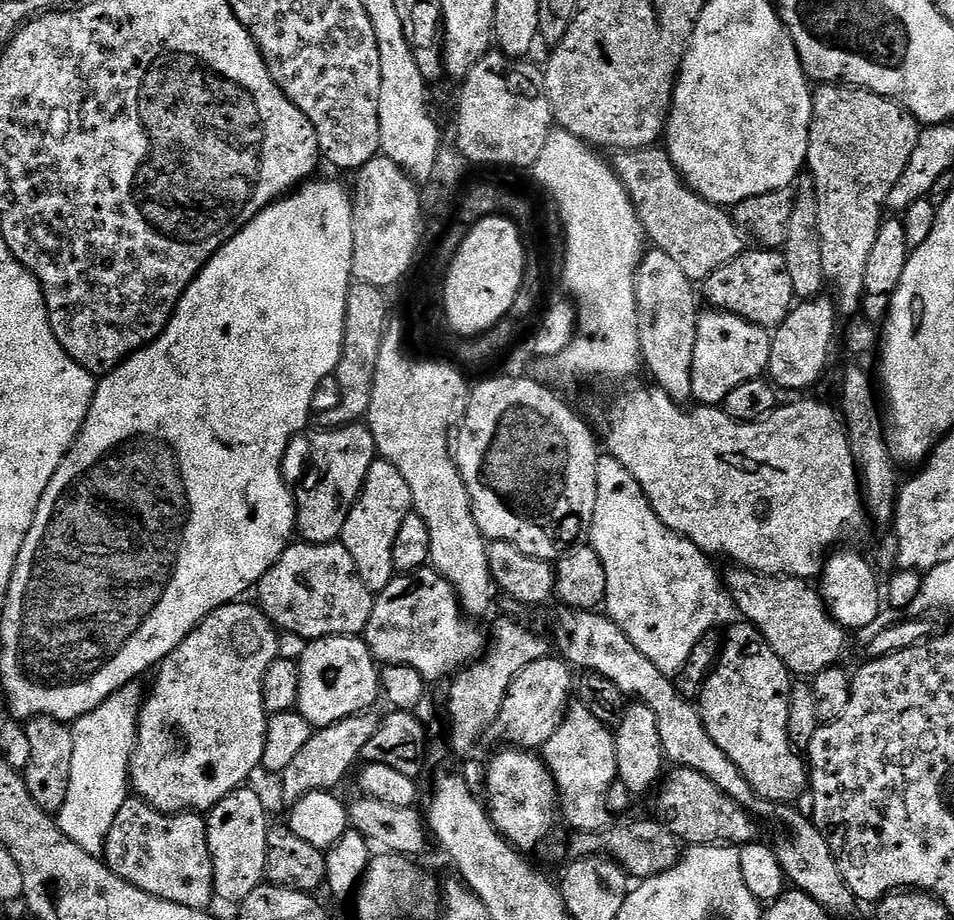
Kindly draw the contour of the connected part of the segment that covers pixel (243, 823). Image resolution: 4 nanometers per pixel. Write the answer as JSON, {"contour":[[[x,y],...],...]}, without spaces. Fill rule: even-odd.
{"contour":[[[250,787],[234,789],[229,796],[219,800],[206,816],[214,893],[228,904],[240,904],[243,900],[245,903],[256,887],[266,880],[270,821],[263,798]]]}

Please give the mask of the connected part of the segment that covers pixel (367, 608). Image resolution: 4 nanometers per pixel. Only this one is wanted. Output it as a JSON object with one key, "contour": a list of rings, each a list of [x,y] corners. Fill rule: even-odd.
{"contour":[[[293,542],[289,544],[288,549],[276,559],[274,566],[269,568],[268,573],[260,579],[260,583],[257,584],[254,589],[254,596],[257,596],[255,599],[258,601],[260,611],[272,621],[273,625],[275,625],[281,633],[293,632],[309,642],[320,640],[324,636],[360,636],[361,633],[363,633],[364,627],[370,622],[372,601],[374,599],[374,593],[366,587],[362,582],[362,578],[356,573],[354,558],[350,558],[350,550],[346,550],[346,546],[339,542],[334,544],[305,544],[303,542]]]}

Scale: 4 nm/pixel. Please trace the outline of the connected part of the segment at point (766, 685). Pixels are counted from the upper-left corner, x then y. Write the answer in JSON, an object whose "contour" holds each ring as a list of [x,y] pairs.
{"contour":[[[739,623],[728,633],[723,633],[720,657],[716,659],[715,668],[698,692],[698,711],[710,738],[714,738],[718,746],[722,746],[726,758],[734,762],[746,782],[754,786],[762,799],[773,800],[776,804],[792,804],[803,792],[805,795],[810,784],[810,773],[805,761],[796,757],[799,756],[797,749],[792,747],[788,737],[788,711],[794,677],[782,662],[782,658],[778,658],[778,654],[770,650],[766,638],[762,638],[762,634],[753,624]]]}

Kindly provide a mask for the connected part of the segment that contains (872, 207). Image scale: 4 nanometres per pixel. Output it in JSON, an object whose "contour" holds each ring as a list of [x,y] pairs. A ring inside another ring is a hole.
{"contour":[[[824,84],[815,89],[812,97],[812,125],[810,126],[810,142],[808,143],[808,163],[807,171],[810,173],[812,185],[816,187],[816,201],[818,202],[818,234],[820,235],[820,245],[822,246],[822,270],[824,279],[836,291],[834,301],[837,313],[841,317],[849,318],[857,315],[861,311],[860,298],[864,293],[864,278],[866,276],[866,262],[870,259],[870,250],[874,250],[874,238],[878,238],[881,220],[886,216],[887,196],[893,189],[895,182],[901,177],[906,169],[906,164],[910,162],[910,156],[918,145],[922,125],[919,120],[915,120],[903,106],[897,104],[895,100],[887,100],[884,96],[879,96],[873,92],[867,92],[864,88],[853,88],[851,86],[837,86],[834,84]]]}

